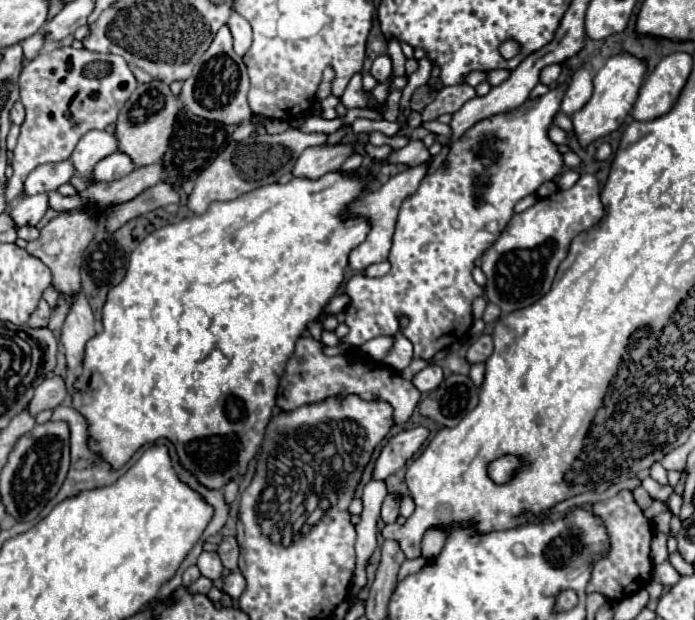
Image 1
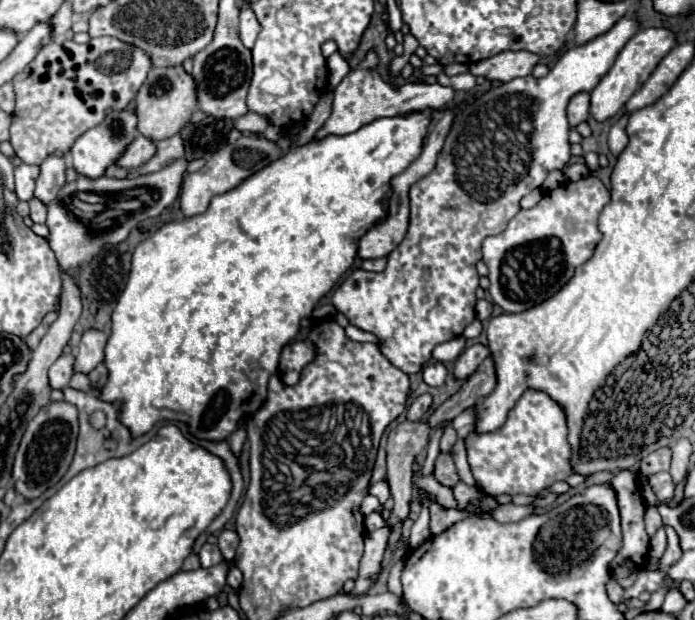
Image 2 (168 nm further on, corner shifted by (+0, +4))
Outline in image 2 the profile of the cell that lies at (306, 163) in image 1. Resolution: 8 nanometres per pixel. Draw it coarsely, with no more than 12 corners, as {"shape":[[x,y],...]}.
{"shape":[[368,53],[334,91],[316,139],[348,135],[380,117],[440,109],[438,83],[394,89]]}

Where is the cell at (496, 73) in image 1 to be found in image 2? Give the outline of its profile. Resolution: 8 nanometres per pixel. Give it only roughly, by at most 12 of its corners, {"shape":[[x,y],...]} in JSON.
{"shape":[[504,51],[472,63],[470,73],[506,83],[528,77],[540,57]]}

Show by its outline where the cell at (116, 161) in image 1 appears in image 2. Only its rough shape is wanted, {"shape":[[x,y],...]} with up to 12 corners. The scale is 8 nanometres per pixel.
{"shape":[[138,135],[116,165],[134,169],[156,151],[150,139]]}

